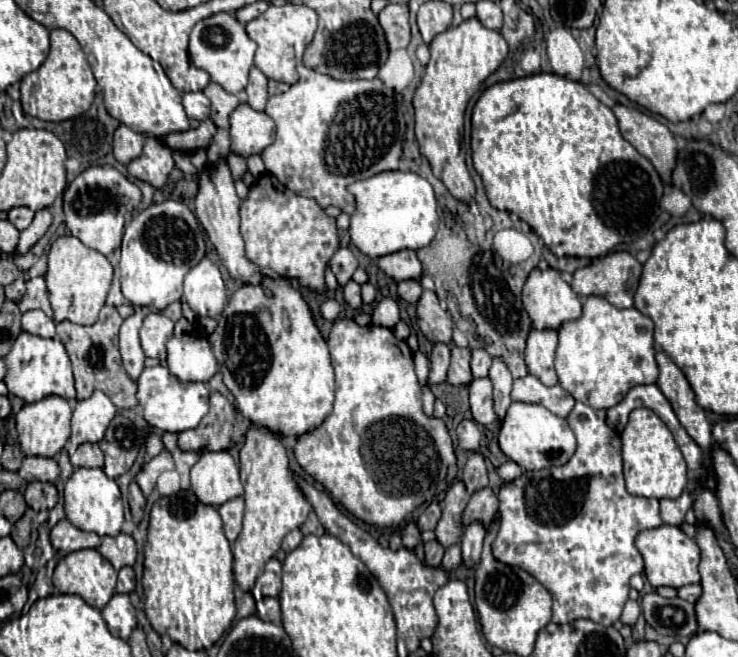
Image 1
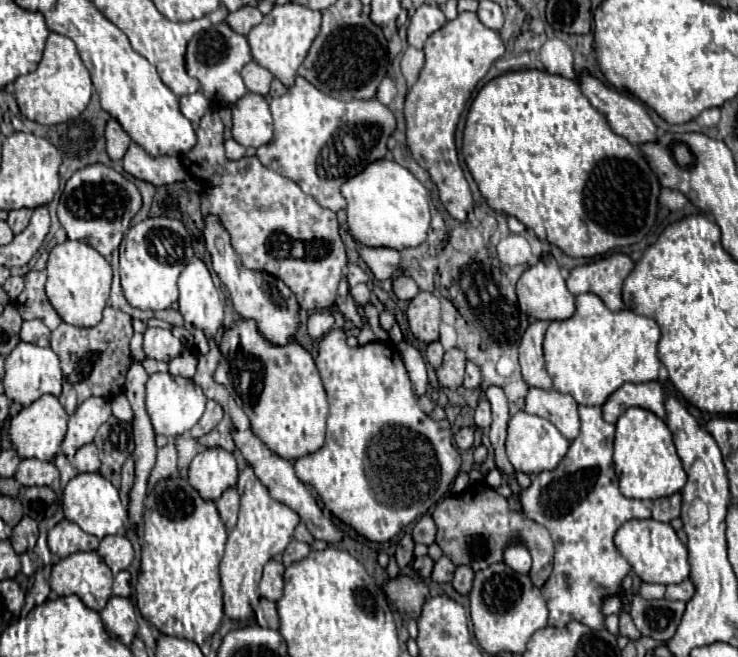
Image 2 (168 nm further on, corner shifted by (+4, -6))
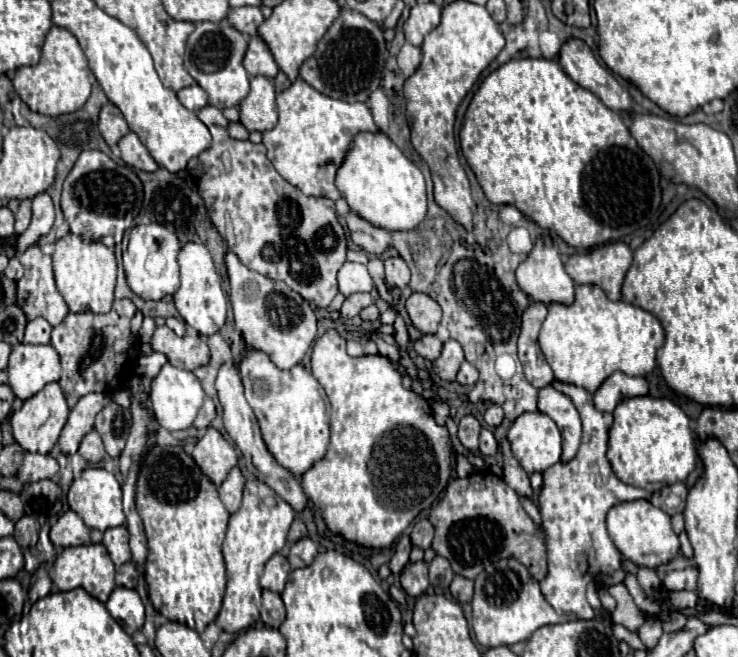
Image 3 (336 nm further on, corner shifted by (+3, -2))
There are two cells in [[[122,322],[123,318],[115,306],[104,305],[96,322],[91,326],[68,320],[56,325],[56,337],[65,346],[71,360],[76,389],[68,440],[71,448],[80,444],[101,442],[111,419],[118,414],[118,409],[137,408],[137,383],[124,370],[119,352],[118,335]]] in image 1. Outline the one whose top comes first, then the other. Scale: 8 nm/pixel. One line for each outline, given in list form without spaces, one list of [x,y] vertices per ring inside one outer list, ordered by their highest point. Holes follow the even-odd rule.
[[[104,305],[91,326],[83,326],[65,320],[56,325],[56,337],[65,346],[71,360],[76,389],[76,401],[90,398],[95,390],[101,390],[118,409],[135,409],[137,383],[127,375],[122,366],[118,335],[123,318],[116,307]]]
[[[95,390],[90,398],[73,402],[69,446],[99,443],[103,440],[111,419],[118,414],[118,408],[101,390]]]

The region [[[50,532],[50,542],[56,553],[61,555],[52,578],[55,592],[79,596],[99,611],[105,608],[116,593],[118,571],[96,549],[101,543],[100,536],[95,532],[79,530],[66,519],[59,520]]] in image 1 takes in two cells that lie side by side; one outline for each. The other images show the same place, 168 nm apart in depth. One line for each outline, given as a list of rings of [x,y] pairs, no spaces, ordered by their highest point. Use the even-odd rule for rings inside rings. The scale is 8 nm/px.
[[[66,519],[59,520],[50,528],[50,532],[50,542],[59,555],[67,555],[86,548],[96,549],[101,543],[100,536],[95,532],[79,530]]]
[[[86,548],[59,556],[59,562],[54,572],[52,584],[54,584],[55,592],[79,596],[85,603],[99,611],[105,608],[116,593],[118,571],[106,558],[103,558],[97,549]]]

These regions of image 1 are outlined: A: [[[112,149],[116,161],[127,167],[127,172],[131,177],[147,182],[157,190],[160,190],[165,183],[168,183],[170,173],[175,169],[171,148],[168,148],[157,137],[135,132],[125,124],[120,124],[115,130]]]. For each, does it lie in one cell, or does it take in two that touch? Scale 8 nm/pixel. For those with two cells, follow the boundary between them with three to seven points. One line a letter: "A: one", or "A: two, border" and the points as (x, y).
A: two, border (147, 136), (143, 142), (142, 152), (127, 166)

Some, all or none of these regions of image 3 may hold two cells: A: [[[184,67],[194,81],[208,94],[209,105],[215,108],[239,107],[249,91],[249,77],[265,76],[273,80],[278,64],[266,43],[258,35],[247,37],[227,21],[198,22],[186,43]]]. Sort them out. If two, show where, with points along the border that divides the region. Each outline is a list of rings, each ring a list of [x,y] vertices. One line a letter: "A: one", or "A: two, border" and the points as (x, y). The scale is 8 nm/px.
A: two, border (248, 38), (242, 64), (249, 76)

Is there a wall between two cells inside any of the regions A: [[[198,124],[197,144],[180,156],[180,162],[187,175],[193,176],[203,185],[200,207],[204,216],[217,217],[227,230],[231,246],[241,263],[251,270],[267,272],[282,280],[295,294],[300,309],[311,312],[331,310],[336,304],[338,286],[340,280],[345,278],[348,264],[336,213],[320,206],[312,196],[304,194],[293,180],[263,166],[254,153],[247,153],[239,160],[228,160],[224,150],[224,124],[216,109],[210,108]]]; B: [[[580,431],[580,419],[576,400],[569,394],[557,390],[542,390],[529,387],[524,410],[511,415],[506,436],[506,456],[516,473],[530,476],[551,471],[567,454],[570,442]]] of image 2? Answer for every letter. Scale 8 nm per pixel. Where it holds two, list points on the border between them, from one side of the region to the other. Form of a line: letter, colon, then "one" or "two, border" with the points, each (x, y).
A: one
B: two, border (523, 410), (547, 419), (569, 442)

